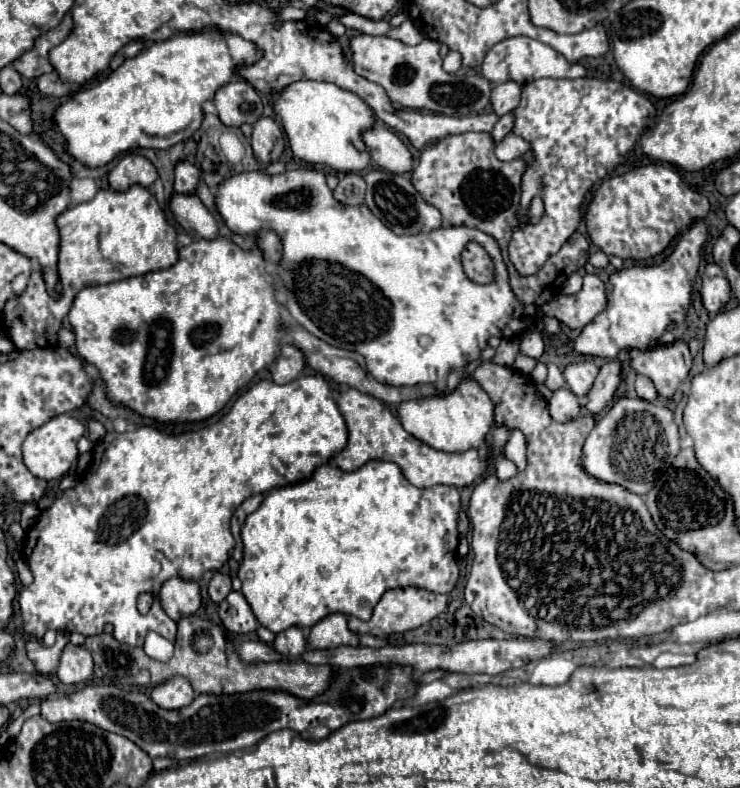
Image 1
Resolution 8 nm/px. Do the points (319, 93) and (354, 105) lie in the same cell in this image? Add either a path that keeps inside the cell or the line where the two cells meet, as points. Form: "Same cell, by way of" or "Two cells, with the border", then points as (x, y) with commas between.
Same cell, by way of (352, 102)

